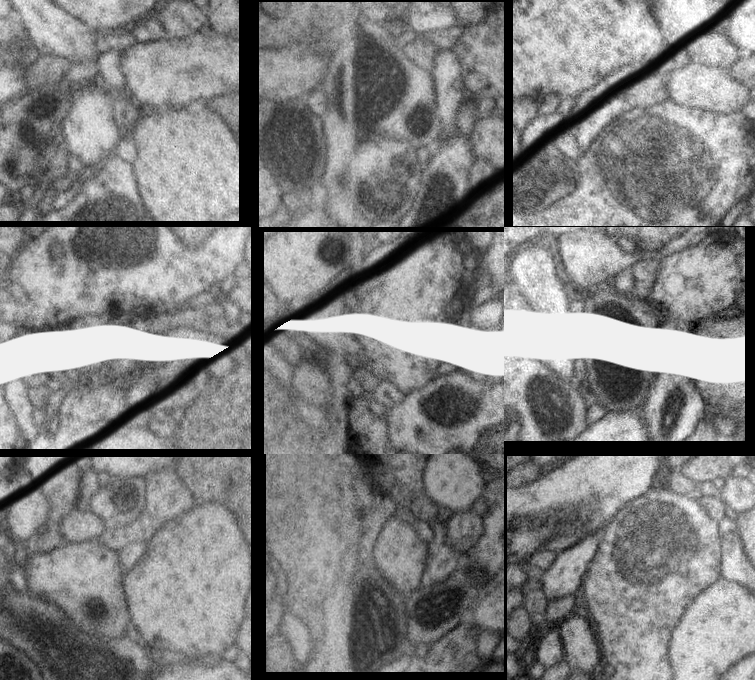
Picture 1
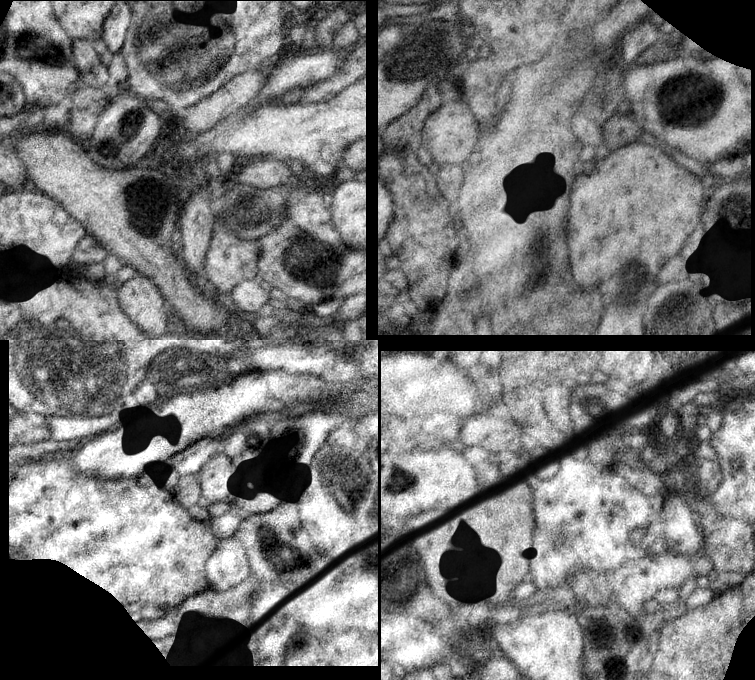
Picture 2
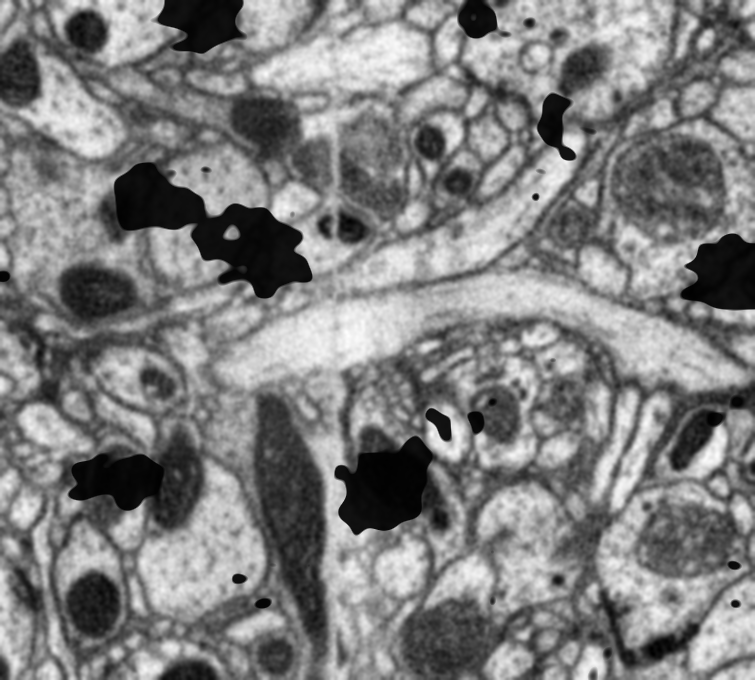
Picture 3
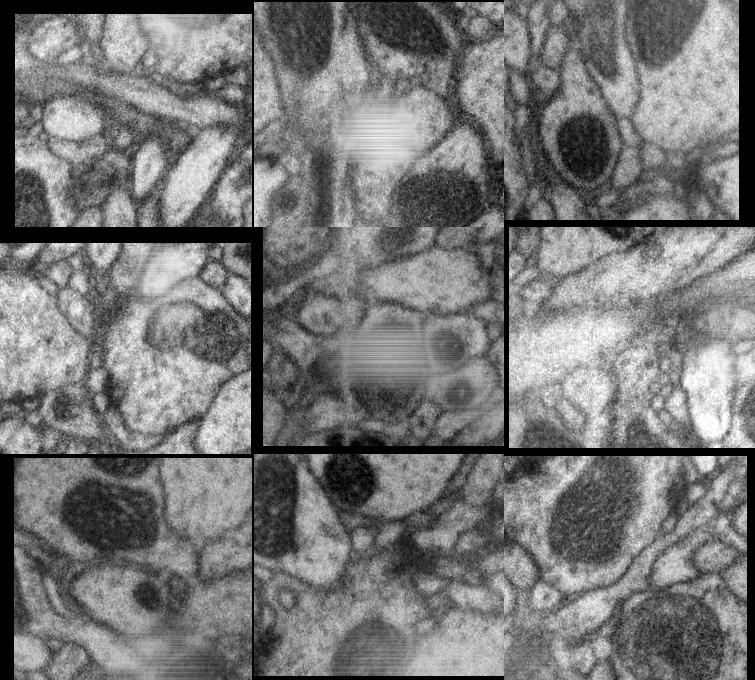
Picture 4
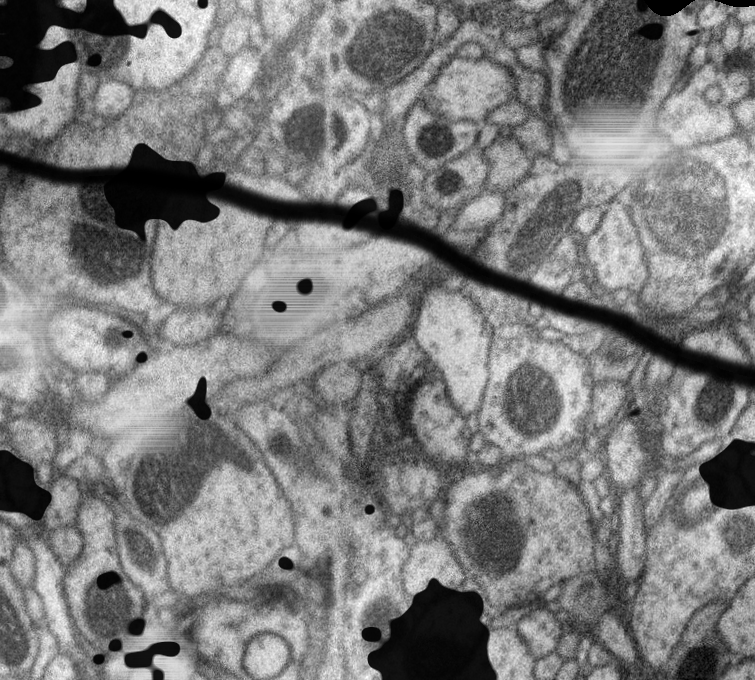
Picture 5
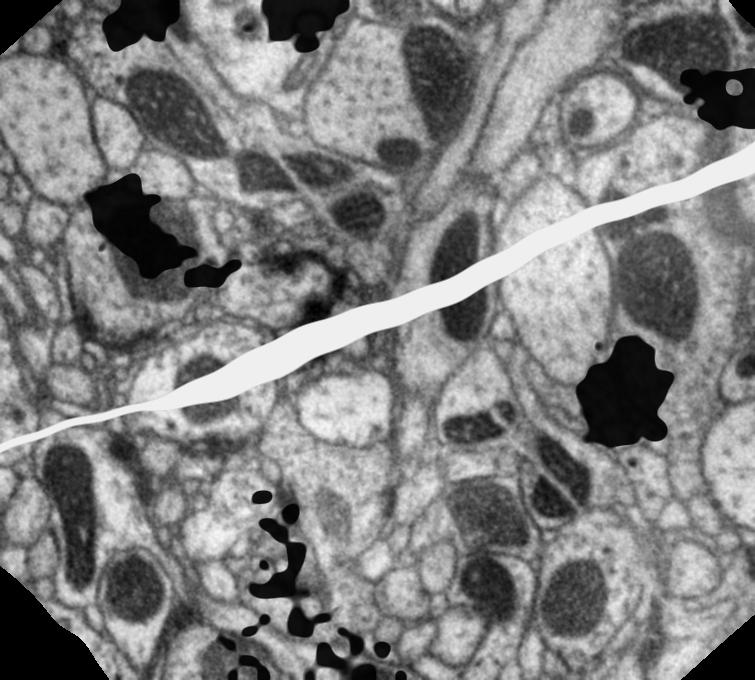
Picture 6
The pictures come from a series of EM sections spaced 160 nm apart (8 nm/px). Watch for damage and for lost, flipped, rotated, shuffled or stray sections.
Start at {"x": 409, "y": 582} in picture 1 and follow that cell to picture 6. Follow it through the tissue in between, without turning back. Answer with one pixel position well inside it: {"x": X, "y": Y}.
{"x": 157, "y": 175}

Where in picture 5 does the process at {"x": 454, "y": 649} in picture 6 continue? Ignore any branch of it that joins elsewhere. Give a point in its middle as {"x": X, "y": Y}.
{"x": 469, "y": 90}

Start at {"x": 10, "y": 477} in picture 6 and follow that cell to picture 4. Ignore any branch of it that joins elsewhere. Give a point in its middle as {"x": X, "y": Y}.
{"x": 240, "y": 294}

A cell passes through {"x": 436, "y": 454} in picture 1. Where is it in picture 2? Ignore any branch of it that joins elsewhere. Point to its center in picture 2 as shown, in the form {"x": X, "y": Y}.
{"x": 357, "y": 211}

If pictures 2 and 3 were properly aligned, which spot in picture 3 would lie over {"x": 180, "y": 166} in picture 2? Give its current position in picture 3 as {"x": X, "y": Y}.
{"x": 624, "y": 427}

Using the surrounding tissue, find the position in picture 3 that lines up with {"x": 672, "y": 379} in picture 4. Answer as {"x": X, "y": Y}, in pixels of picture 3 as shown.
{"x": 415, "y": 385}

